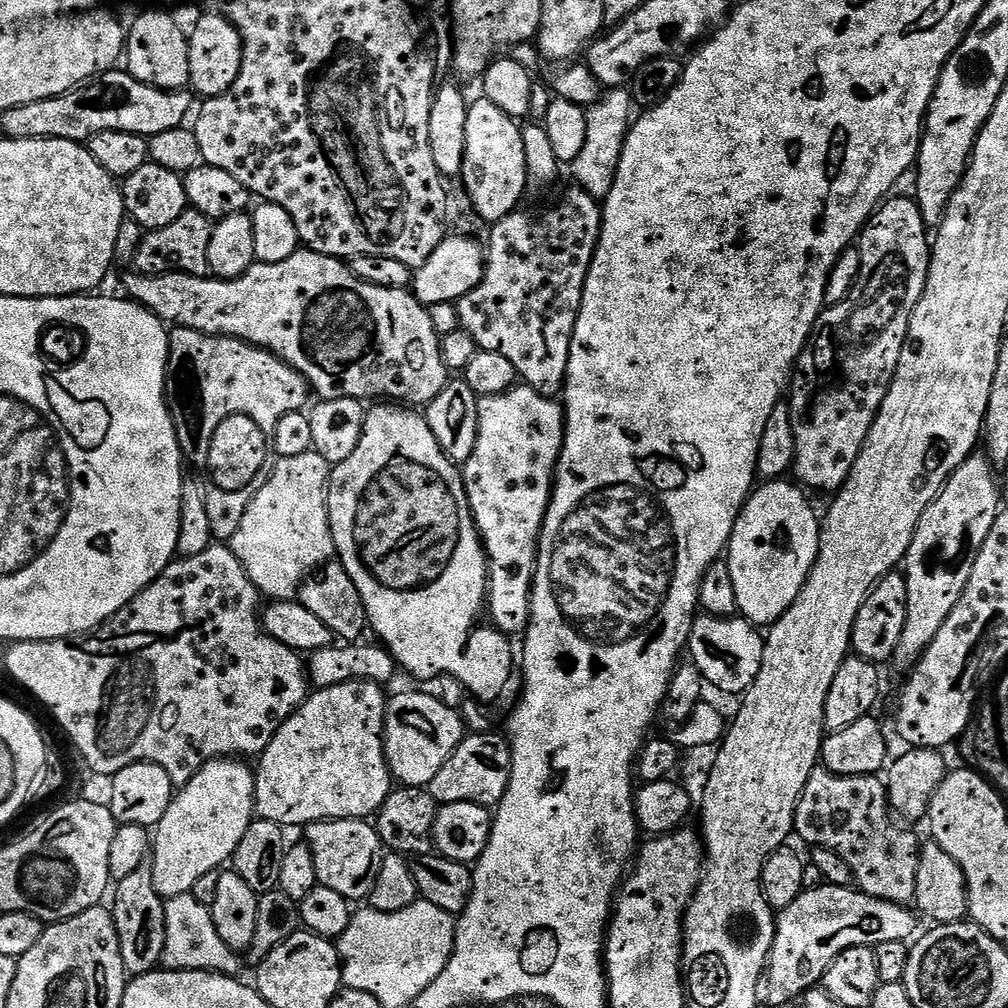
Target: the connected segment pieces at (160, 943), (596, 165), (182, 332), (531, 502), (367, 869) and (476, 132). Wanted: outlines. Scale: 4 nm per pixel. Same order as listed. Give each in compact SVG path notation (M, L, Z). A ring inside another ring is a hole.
M151 863L138 866L134 874L119 880L115 888L116 897L110 903L110 911L118 930L118 946L124 971L132 978L155 972L161 967L166 950L166 901L158 894L158 890L154 890Z
M624 88L605 91L599 102L587 109L587 113L586 146L582 146L582 154L578 154L578 158L570 165L570 172L579 187L585 188L591 196L603 198L610 194L614 186L624 139L628 136L630 121L634 116L631 91Z
M173 327L168 333L168 406L172 410L172 420L176 423L176 433L180 450L185 457L196 458L206 450L214 430L229 413L250 414L258 426L271 436L278 430L278 422L286 414L299 412L305 406L310 389L307 380L299 376L286 361L280 360L257 344L248 344L245 340L235 340L232 336L206 336L193 328Z
M513 386L508 391L494 396L481 396L477 399L478 406L478 434L474 442L474 454L462 466L464 489L470 502L472 517L476 528L480 532L480 541L484 544L484 553L488 556L488 595L486 597L487 615L492 615L491 623L505 634L523 633L528 626L528 615L532 609L532 579L536 573L536 559L540 549L540 535L546 518L546 510L550 506L552 497L552 482L556 479L556 464L560 460L560 451L564 445L564 406L559 399L543 396L527 386Z
M367 819L363 820L318 820L315 824L307 825L306 843L314 854L314 868L318 870L318 885L322 888L335 890L349 902L367 901L368 895L378 882L378 872L382 870L382 862L386 855L384 843L376 833L375 827Z
M477 98L476 101L473 99L468 105L463 180L473 210L487 222L501 220L517 211L521 207L524 188L529 187L521 125L498 110L494 102L483 98Z

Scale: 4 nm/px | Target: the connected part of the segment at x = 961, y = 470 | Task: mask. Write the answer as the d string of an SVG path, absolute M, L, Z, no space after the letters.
M973 454L962 462L944 483L944 489L934 498L934 502L922 514L918 526L914 530L914 538L910 542L910 550L904 555L902 575L906 578L906 626L902 626L902 638L898 638L898 646L894 664L905 670L916 667L924 651L934 642L938 630L942 630L942 622L950 618L954 606L962 598L966 586L970 582L970 574L974 570L974 562L994 526L997 516L1002 511L1000 505L1000 488L996 485L997 473L987 455Z

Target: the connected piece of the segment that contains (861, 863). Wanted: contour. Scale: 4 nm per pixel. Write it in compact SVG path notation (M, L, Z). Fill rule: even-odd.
M818 766L796 803L794 832L808 846L838 854L850 866L859 891L908 906L916 898L922 840L904 828L896 828L895 823L894 813L888 807L888 789L879 775L839 776Z

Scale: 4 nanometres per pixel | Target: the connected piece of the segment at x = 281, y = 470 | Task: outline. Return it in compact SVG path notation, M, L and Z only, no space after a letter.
M315 450L306 454L296 454L294 458L279 457L266 486L262 486L262 490L254 494L250 506L246 506L246 514L242 517L238 534L234 534L230 547L238 562L242 562L246 574L250 574L250 582L254 582L261 597L272 602L296 600L300 595L301 584L336 556L328 513L329 475L330 465L326 458L322 458L322 454Z

